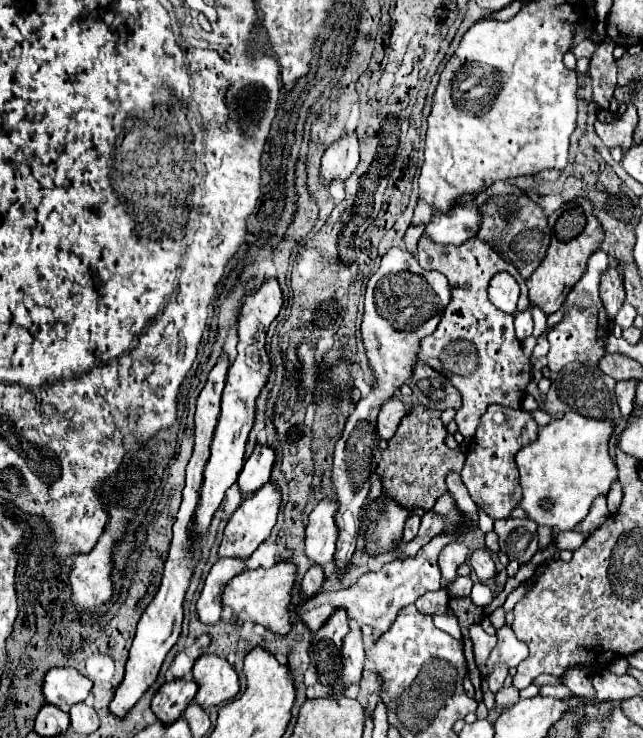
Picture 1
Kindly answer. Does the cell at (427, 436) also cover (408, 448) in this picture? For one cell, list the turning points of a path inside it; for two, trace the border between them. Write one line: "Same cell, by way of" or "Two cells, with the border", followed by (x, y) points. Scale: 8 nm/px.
Same cell, by way of (417, 446)

